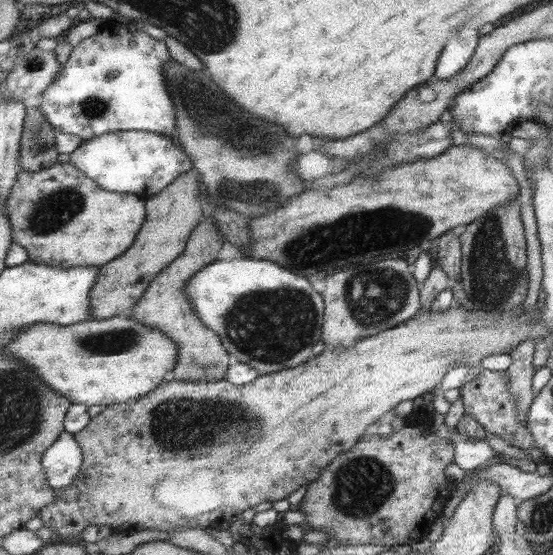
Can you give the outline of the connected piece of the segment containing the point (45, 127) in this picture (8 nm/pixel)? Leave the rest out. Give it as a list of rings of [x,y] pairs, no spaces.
[[[41,106],[28,109],[20,148],[20,164],[25,171],[45,170],[57,164],[57,130],[40,110]]]

